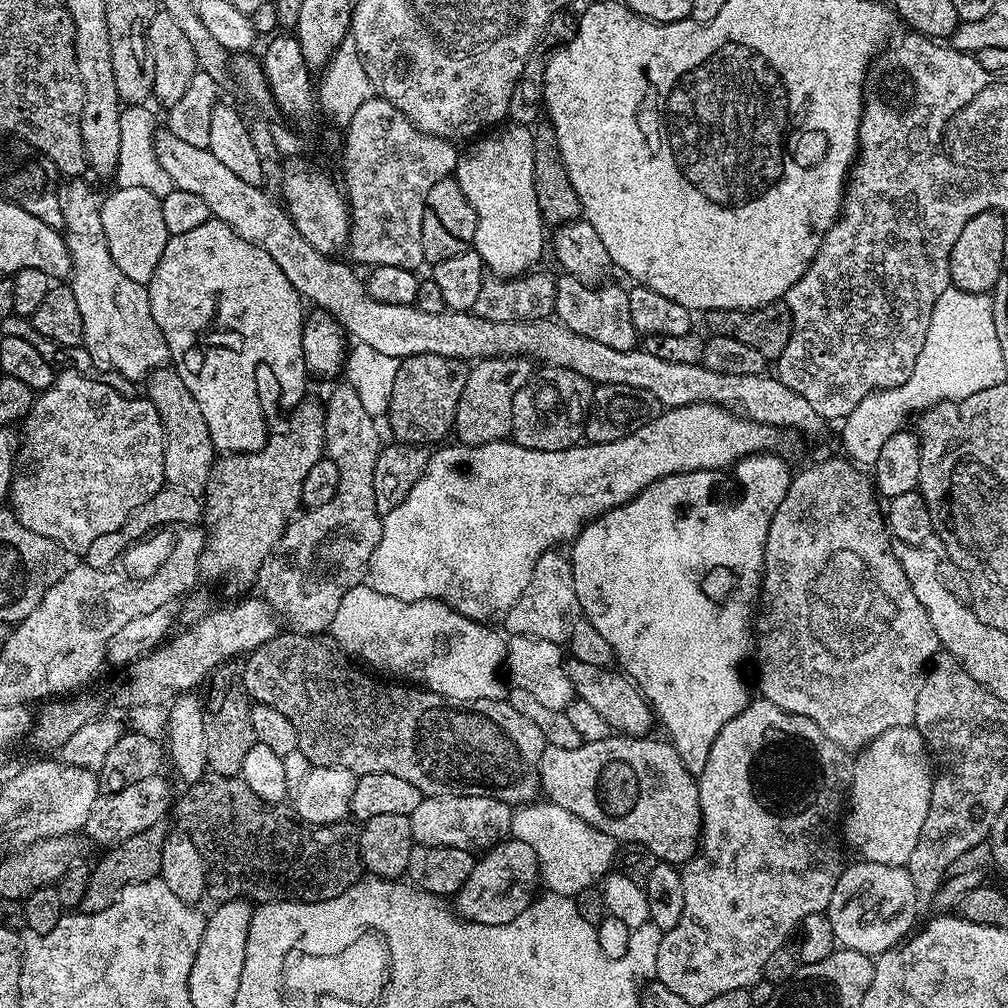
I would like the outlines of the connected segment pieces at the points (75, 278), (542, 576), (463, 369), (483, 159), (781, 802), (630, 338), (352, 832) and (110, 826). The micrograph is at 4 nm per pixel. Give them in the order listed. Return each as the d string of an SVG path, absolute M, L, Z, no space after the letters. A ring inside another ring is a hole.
M84 178L69 179L64 182L68 184L62 185L56 192L64 223L62 235L72 263L70 287L74 299L78 301L78 311L82 313L83 346L86 351L90 352L101 369L109 368L110 371L117 372L118 375L125 376L128 380L144 382L156 369L163 368L169 363L168 343L162 330L158 330L158 322L154 322L147 287L124 277L122 271L118 270L118 266L114 264L102 230L101 201L92 193L92 188L86 181L87 179Z
M549 550L538 558L538 562L534 562L526 590L522 590L518 602L514 602L514 606L510 606L508 613L502 617L502 624L509 628L512 636L546 638L546 642L563 645L570 638L570 630L574 630L574 622L581 619L578 590L574 590L572 561L560 550Z
M414 354L400 360L398 374L394 374L394 390L386 413L391 439L401 444L432 446L453 431L458 414L458 398L466 386L469 365L462 360L446 358L442 354Z
M505 123L487 134L473 139L456 158L454 178L462 186L462 194L474 206L476 242L474 250L482 258L485 269L498 276L522 276L535 269L540 255L546 252L546 225L538 210L538 194L534 194L534 138L527 124Z
M763 698L749 699L748 704L722 730L718 730L718 738L714 738L714 746L710 746L710 754L706 757L706 770L698 778L700 786L700 815L702 817L702 839L695 856L683 865L680 877L686 902L682 906L682 918L678 918L678 926L664 933L662 946L658 946L656 955L655 979L664 984L678 998L690 1002L694 1006L703 1006L717 996L729 990L751 989L753 984L764 975L764 967L774 950L785 947L788 935L795 933L804 919L815 912L824 912L830 898L834 894L834 886L838 886L838 878L846 867L844 860L845 845L842 843L842 813L846 808L846 793L852 783L852 766L854 760L849 749L838 746L838 742L830 742L810 718L802 718L802 714L792 714L776 706L774 702Z
M567 274L557 275L554 316L564 327L574 330L574 334L582 334L582 338L594 338L602 342L602 346L610 346L610 350L630 350L637 347L638 333L630 318L628 288L612 283L593 286Z
M215 774L205 775L204 779L199 780L197 784L187 787L188 793L184 797L179 797L178 803L174 808L174 816L180 819L183 835L188 836L194 842L194 846L202 854L204 866L208 873L208 886L206 889L207 899L212 902L223 902L226 900L239 900L241 898L249 902L259 902L260 904L271 904L273 900L329 900L338 894L342 894L350 885L356 883L362 876L362 865L360 863L360 837L357 829L351 828L351 823L341 822L331 826L313 826L301 822L299 819L287 816L277 805L267 804L240 776L217 776ZM256 844L268 844L268 876L256 876Z
M163 775L151 776L142 782L134 782L134 786L126 786L126 790L106 792L97 796L90 810L90 818L86 818L84 823L83 835L96 844L115 846L126 842L126 838L134 838L134 834L142 834L142 830L157 827L167 812L169 815L174 804L174 796L172 800L172 792L164 779Z

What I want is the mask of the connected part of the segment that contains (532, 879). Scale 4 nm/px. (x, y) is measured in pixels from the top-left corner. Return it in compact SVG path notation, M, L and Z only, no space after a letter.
M505 838L473 863L470 878L454 897L454 908L465 920L486 926L512 924L530 907L540 883L540 863L533 848L521 840Z

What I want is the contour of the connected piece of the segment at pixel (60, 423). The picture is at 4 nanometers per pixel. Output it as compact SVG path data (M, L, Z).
M64 370L56 382L32 401L32 409L22 421L22 448L32 459L32 469L15 477L10 508L18 522L42 538L50 538L69 554L82 554L102 534L114 534L154 494L165 487L164 424L151 400L131 400L116 388L83 374Z

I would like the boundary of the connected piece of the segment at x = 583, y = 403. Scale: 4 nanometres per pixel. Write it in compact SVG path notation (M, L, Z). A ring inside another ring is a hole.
M541 367L529 378L526 386L514 394L511 439L523 448L543 452L575 448L584 436L584 418L588 415L593 387L574 370Z

